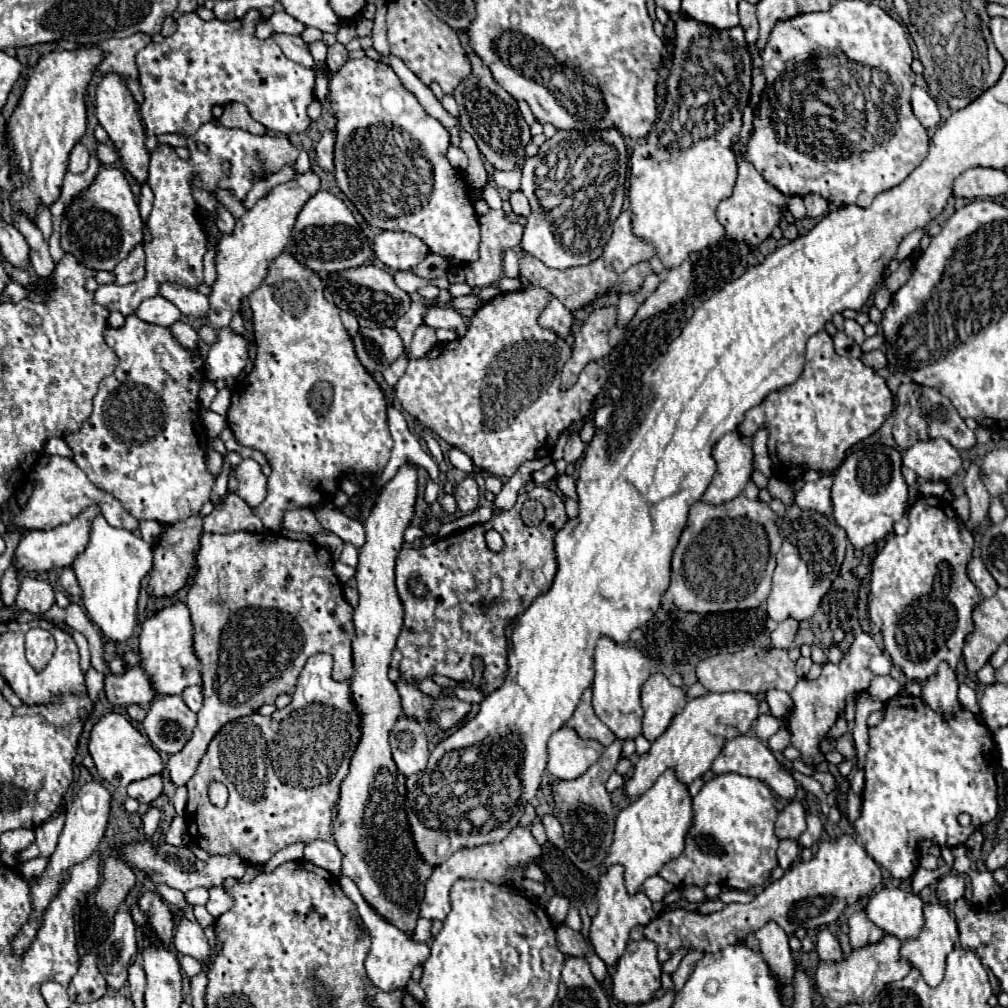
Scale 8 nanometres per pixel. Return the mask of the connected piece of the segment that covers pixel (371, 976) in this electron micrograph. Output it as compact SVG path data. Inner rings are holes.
M342 876L342 878L340 878L340 886L342 886L344 894L356 904L358 914L360 914L364 926L366 926L368 932L370 932L370 950L368 950L368 956L366 956L366 962L364 962L368 980L372 982L372 986L376 986L376 988L382 990L382 992L394 992L394 990L406 988L412 970L428 960L430 948L428 948L426 944L416 944L416 942L414 942L410 936L406 936L402 930L398 930L396 926L392 926L390 922L386 922L382 916L378 916L378 914L364 902L364 898L362 898L360 892L358 892L358 886L356 886L350 878Z

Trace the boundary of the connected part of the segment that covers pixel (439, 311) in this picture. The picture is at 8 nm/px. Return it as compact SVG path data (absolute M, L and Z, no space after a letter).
M426 304L426 314L424 314L424 324L438 330L438 328L450 328L456 330L458 336L464 336L466 324L462 320L462 314L454 306L440 308L436 304Z

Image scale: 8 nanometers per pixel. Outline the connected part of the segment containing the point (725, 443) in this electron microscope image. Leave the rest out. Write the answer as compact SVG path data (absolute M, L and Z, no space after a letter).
M730 432L718 440L712 450L716 474L704 492L706 504L724 504L744 492L752 474L752 438L742 438Z

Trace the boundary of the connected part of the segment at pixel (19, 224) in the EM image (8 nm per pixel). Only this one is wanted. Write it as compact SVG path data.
M22 214L16 216L16 228L22 232L22 236L26 238L28 246L30 246L30 260L32 260L32 268L36 270L36 274L40 278L48 278L50 272L54 270L54 262L48 254L48 244L42 238L42 232Z

